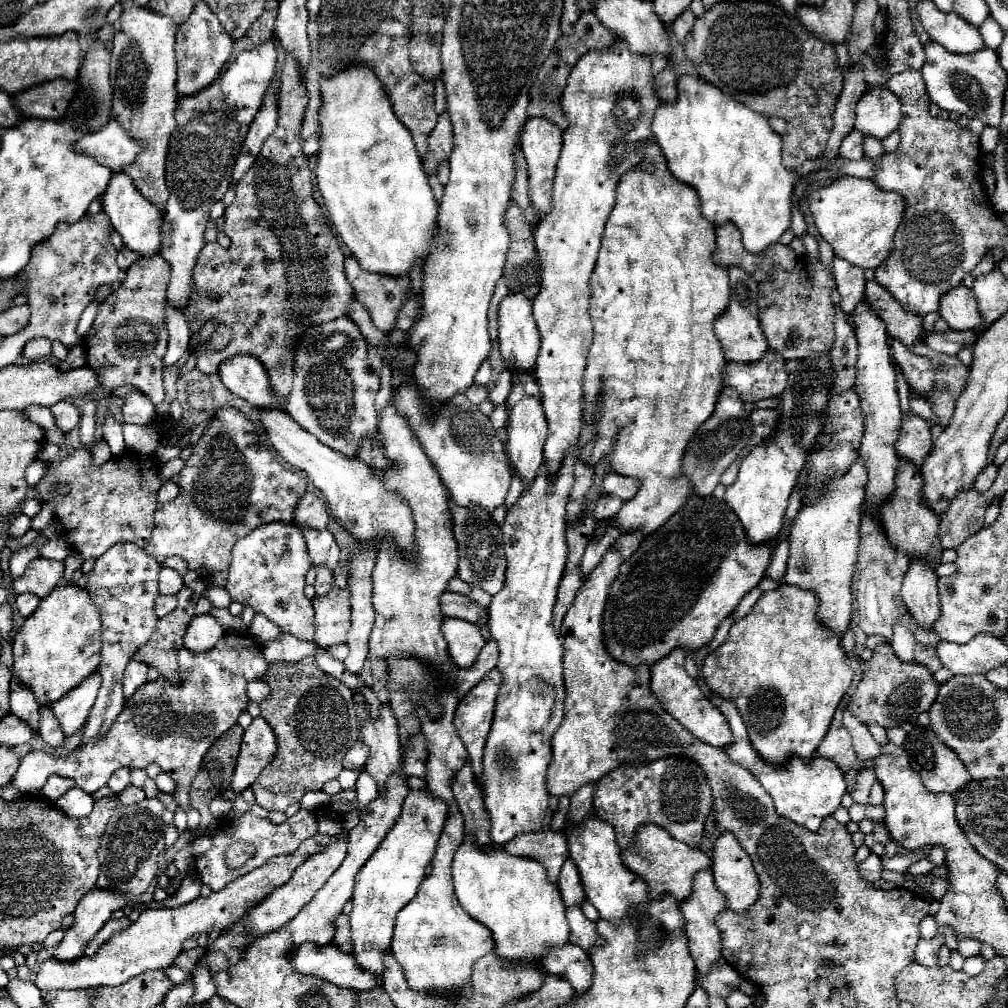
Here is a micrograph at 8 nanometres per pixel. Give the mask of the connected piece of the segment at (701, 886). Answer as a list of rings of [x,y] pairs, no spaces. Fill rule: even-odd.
[[[698,872],[698,876],[694,876],[694,888],[688,896],[688,900],[680,902],[680,910],[684,914],[686,920],[686,936],[688,936],[688,948],[690,948],[690,956],[696,962],[696,970],[700,974],[706,974],[710,970],[710,966],[722,958],[720,950],[720,934],[718,928],[714,924],[714,918],[718,912],[722,912],[726,908],[726,896],[714,886],[712,880],[712,872]]]

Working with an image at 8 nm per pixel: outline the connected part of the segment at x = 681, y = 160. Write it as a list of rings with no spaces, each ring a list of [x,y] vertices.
[[[690,74],[678,80],[678,100],[656,108],[652,136],[664,152],[670,172],[696,188],[702,200],[702,216],[714,226],[726,220],[734,222],[742,232],[744,248],[752,254],[764,252],[770,244],[778,242],[790,226],[790,194],[798,176],[816,168],[830,168],[842,176],[874,176],[874,168],[866,158],[858,162],[846,162],[840,156],[834,160],[818,158],[798,170],[784,168],[780,158],[782,136],[772,130],[770,118],[744,108],[738,100],[714,88],[714,84],[706,84],[706,80]]]

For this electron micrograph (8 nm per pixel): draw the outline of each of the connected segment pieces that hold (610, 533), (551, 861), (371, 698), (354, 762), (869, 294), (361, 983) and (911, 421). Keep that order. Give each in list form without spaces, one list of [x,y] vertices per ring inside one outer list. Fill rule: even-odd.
[[[610,524],[600,538],[592,538],[592,540],[590,540],[590,544],[586,546],[586,552],[584,552],[584,556],[582,556],[582,562],[580,562],[580,568],[582,568],[584,578],[586,578],[586,576],[590,574],[590,570],[602,560],[604,552],[618,540],[620,534],[622,534],[622,532],[620,532],[616,526]]]
[[[542,830],[542,832],[524,832],[514,836],[512,842],[504,844],[504,848],[514,856],[526,856],[538,860],[546,870],[548,878],[556,884],[560,868],[568,858],[568,842],[562,832]]]
[[[366,686],[360,689],[360,693],[363,694],[363,696],[366,698],[367,702],[370,705],[370,717],[378,718],[381,702],[379,701],[375,693]]]
[[[356,742],[356,744],[346,752],[342,764],[344,764],[346,770],[356,770],[356,772],[360,772],[360,770],[366,768],[366,756],[368,756],[366,744]]]
[[[876,280],[866,282],[866,302],[872,306],[878,318],[884,320],[890,338],[898,338],[904,346],[912,346],[922,338],[922,318],[906,312]]]
[[[304,942],[294,952],[292,964],[302,974],[324,978],[342,988],[362,992],[380,986],[380,978],[376,974],[360,968],[352,954],[346,954],[332,944],[318,946],[312,942]]]
[[[906,414],[900,424],[900,436],[896,440],[896,450],[902,458],[912,460],[916,466],[922,464],[924,456],[932,446],[932,426],[928,420]]]

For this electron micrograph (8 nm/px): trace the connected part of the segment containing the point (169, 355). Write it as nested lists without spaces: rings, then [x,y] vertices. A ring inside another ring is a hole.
[[[166,306],[166,324],[168,324],[168,334],[170,334],[170,342],[168,342],[168,350],[164,356],[164,368],[174,366],[184,352],[188,350],[190,344],[190,328],[186,324],[186,318],[182,312],[174,312],[174,308]]]

